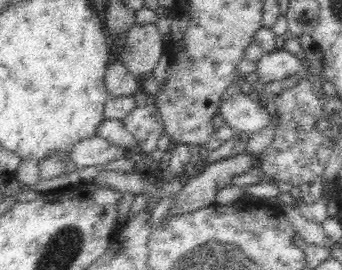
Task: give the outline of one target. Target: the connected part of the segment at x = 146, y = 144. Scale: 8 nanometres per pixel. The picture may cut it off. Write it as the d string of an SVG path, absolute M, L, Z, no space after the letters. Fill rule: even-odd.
M154 104L136 106L121 120L137 139L140 152L149 155L157 149L156 142L164 135L165 127L159 109Z

